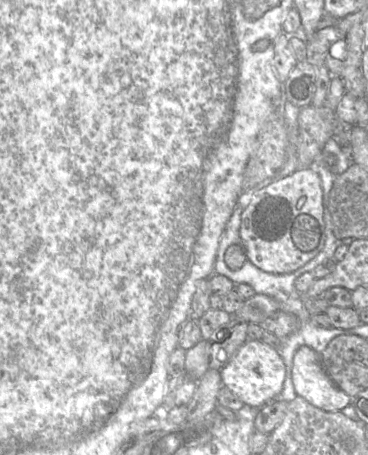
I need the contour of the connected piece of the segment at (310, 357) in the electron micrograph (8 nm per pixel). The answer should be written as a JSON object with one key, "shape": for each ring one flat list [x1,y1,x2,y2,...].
{"shape":[[301,346,295,353,292,366,292,380,298,396,325,411,341,411,351,403,350,397,334,384,322,366,320,355,309,346]]}

